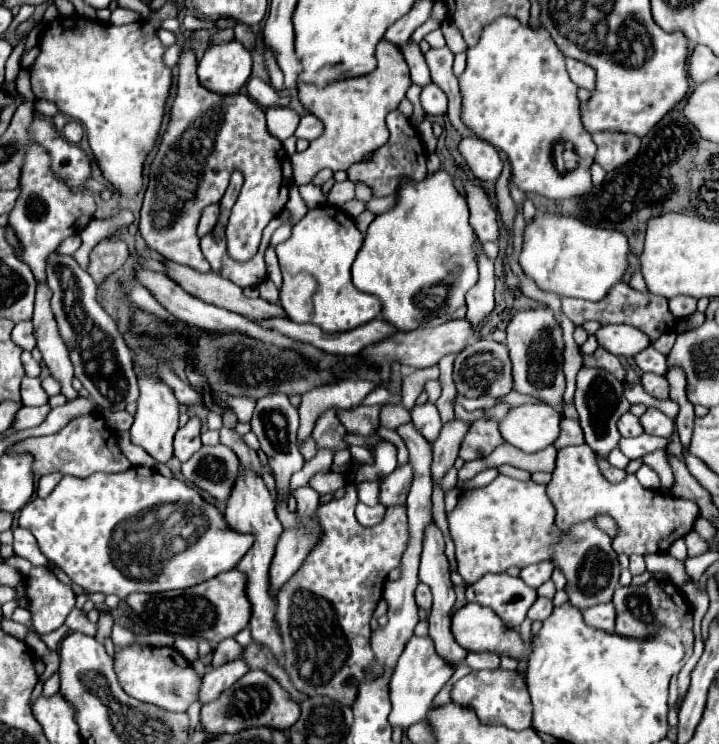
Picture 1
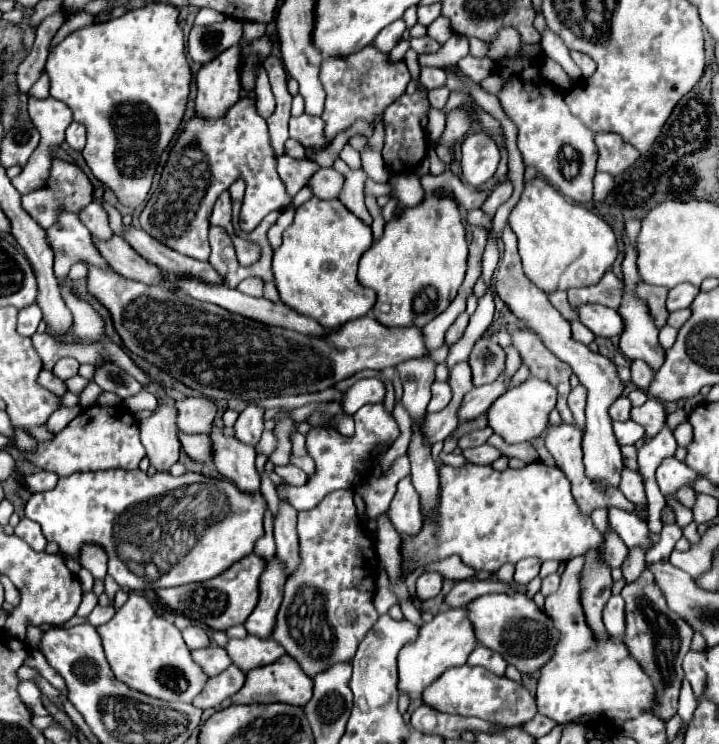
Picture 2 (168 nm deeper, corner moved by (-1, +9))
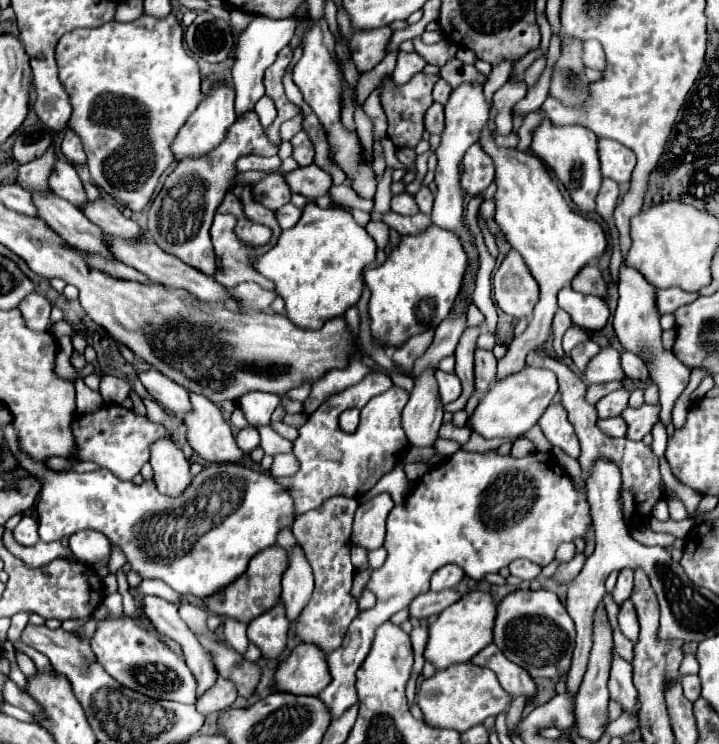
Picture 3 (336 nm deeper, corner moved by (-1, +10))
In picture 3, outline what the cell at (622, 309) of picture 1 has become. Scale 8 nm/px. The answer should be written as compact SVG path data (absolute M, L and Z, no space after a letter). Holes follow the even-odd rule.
M596 263L586 265L574 279L572 279L572 289L584 295L596 295L606 299L608 289L606 289L606 281L600 273L600 269L596 267Z

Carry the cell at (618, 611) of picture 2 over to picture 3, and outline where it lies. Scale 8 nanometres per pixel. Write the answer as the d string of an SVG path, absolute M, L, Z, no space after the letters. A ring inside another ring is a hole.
M628 599L620 605L618 625L620 625L620 631L622 631L630 641L636 641L636 639L638 639L638 619L636 619L636 611L634 611L632 601L628 601Z

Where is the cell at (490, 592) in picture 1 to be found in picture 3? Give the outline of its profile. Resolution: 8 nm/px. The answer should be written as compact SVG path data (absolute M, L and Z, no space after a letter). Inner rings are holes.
M444 589L444 591L438 591L438 593L426 591L410 603L410 617L428 619L430 615L442 613L446 607L450 607L458 599L462 599L462 595L454 589Z

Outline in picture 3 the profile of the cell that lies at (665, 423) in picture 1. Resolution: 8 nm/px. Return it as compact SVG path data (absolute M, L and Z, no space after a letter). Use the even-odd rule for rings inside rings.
M642 405L638 409L628 407L622 417L628 423L628 439L632 441L640 441L644 435L648 435L652 431L652 427L658 423L658 405Z

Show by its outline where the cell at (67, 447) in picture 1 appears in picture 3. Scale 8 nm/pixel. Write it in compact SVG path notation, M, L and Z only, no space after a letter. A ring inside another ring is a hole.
M102 405L94 413L78 415L72 421L72 433L76 441L76 449L70 455L72 461L92 461L104 469L110 469L122 481L132 481L150 457L150 443L168 435L162 425L150 423L144 415L138 415L122 405Z

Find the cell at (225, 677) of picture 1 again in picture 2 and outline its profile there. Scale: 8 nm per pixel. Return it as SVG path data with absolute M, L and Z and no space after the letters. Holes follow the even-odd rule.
M232 664L222 674L218 674L218 678L210 678L202 694L198 694L198 698L194 698L192 704L200 710L220 706L224 700L234 696L244 686L244 680L246 680L246 674Z

